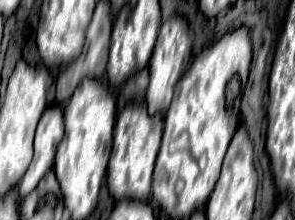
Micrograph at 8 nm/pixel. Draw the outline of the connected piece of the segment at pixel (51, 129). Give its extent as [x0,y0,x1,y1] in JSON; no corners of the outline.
[19,104,63,200]

